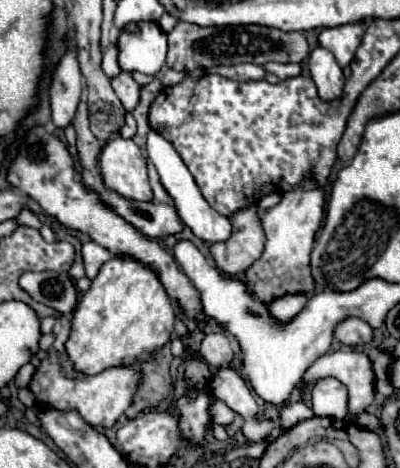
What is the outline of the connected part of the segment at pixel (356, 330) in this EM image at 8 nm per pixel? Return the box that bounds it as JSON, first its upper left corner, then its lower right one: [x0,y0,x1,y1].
[334,317,372,347]

